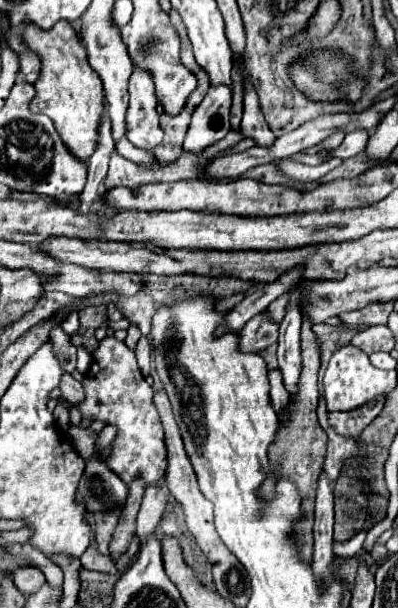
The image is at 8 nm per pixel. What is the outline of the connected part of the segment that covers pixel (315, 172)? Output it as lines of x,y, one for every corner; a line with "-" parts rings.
281,159
281,161
275,161
273,165
277,165
281,169
281,173
285,173
289,179
293,179
297,183
311,183
311,181
319,181
323,175
327,175
331,169
335,169
342,162
342,159
331,159
329,163
309,167
303,163
295,163
291,159

